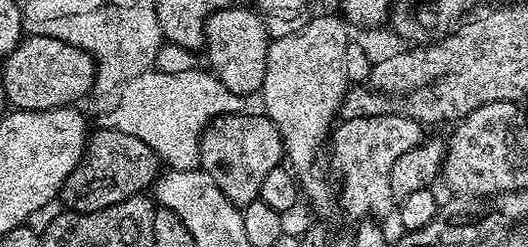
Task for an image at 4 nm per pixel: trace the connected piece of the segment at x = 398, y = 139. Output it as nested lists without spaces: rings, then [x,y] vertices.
[[[401,114],[386,116],[362,116],[354,120],[343,120],[333,129],[330,135],[330,150],[332,146],[332,166],[340,173],[340,190],[338,186],[338,202],[344,205],[344,210],[355,220],[364,220],[376,216],[379,210],[384,210],[394,202],[390,188],[390,172],[398,161],[398,156],[410,152],[419,146],[426,137],[425,127],[415,120],[409,120]]]

